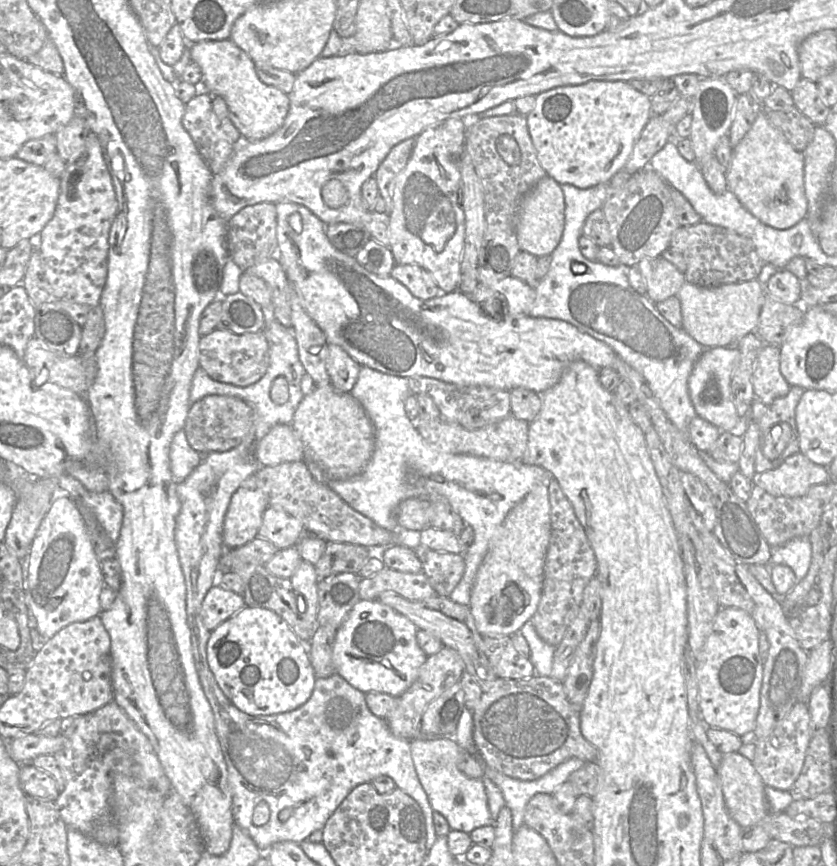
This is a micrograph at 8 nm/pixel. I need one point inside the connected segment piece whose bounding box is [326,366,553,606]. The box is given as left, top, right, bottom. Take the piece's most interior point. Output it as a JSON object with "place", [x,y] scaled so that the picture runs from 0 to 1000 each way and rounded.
{"place":[576,567]}

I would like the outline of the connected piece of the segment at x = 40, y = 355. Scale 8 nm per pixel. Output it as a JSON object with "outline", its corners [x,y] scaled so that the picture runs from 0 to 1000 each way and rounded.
{"outline":[[[39,388],[31,401],[29,419],[42,447],[49,449],[56,442],[67,443],[102,458],[104,436],[97,411],[67,409]]]}

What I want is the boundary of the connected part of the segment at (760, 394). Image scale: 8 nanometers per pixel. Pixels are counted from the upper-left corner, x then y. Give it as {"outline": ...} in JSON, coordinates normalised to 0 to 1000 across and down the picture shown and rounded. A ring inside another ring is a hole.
{"outline":[[[914,397],[909,403],[898,433],[898,446],[901,460],[915,468],[921,467],[927,460],[941,455],[945,445],[940,441],[932,428],[932,403],[930,400]]]}

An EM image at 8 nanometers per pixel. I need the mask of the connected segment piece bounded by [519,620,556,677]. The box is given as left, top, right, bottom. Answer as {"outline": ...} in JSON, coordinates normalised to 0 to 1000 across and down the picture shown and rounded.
{"outline":[[[631,716],[620,727],[628,738],[633,749],[633,762],[638,769],[639,778],[656,782],[659,775],[664,748],[652,742],[642,732],[636,716]]]}

